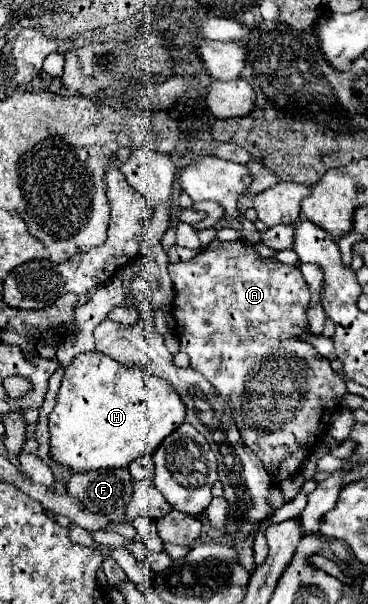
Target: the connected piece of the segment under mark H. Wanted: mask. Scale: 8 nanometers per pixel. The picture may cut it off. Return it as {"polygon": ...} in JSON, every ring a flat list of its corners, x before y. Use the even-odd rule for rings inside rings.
{"polygon":[[83,352,65,370,57,404,49,414,51,456,73,472,87,472,97,468,127,468,131,460,159,448,175,428,185,422,185,404,167,380,159,380,141,368,127,368,103,356,101,352]]}

